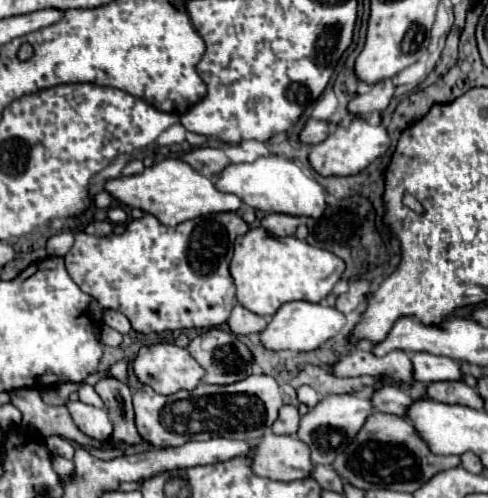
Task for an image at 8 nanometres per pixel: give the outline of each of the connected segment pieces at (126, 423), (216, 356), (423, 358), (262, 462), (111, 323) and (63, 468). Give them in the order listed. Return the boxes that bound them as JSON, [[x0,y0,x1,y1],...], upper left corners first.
[[96,375,142,447],[188,329,252,383],[412,353,462,381],[254,433,312,481],[102,309,130,335],[52,455,74,479]]

